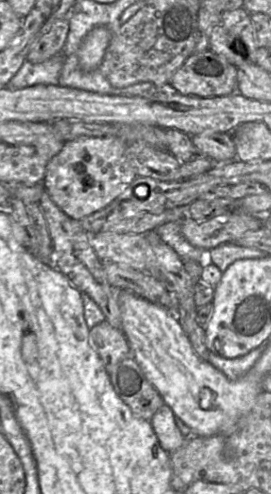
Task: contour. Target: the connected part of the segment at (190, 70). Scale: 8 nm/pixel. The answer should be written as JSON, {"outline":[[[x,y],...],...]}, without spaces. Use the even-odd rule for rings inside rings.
{"outline":[[[207,48],[194,51],[173,74],[169,86],[176,92],[198,97],[236,93],[237,67]]]}

